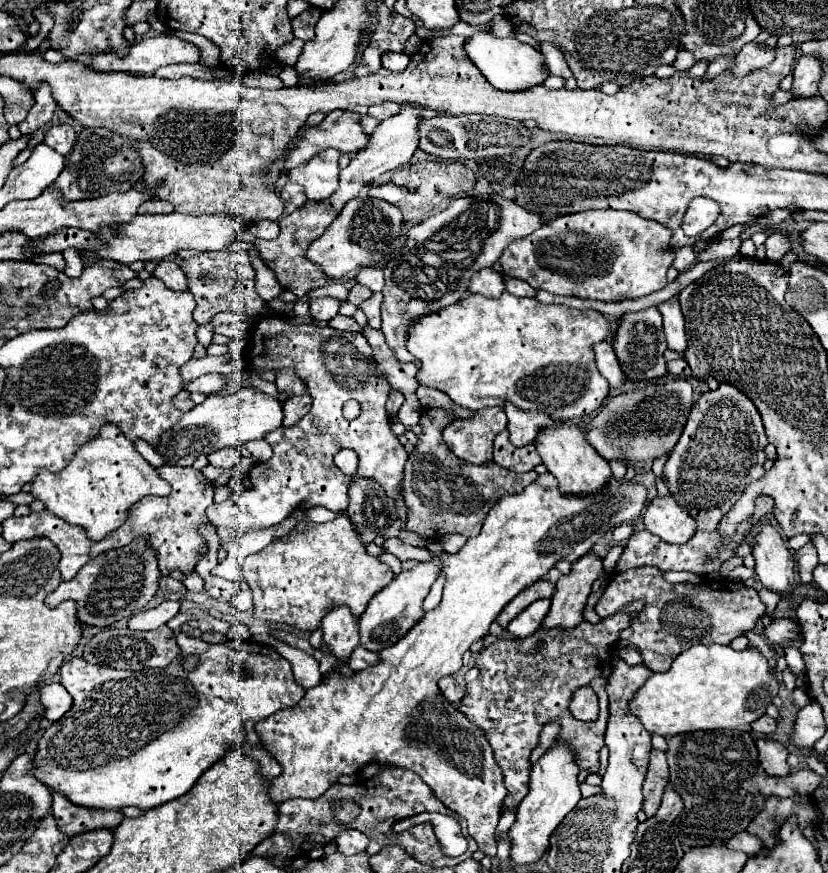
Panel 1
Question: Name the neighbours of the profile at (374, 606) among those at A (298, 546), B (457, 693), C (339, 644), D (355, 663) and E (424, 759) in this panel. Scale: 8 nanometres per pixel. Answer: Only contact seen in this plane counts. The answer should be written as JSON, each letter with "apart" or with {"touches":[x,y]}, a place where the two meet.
{"A":{"touches":[374,594]},"B":"apart","C":{"touches":[359,630]},"D":{"touches":[368,649]},"E":{"touches":[403,635]}}

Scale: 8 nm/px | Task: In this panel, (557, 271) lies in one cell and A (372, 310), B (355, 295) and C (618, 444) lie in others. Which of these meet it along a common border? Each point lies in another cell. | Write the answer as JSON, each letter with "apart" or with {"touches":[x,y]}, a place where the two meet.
{"A":"apart","B":"apart","C":"apart"}

